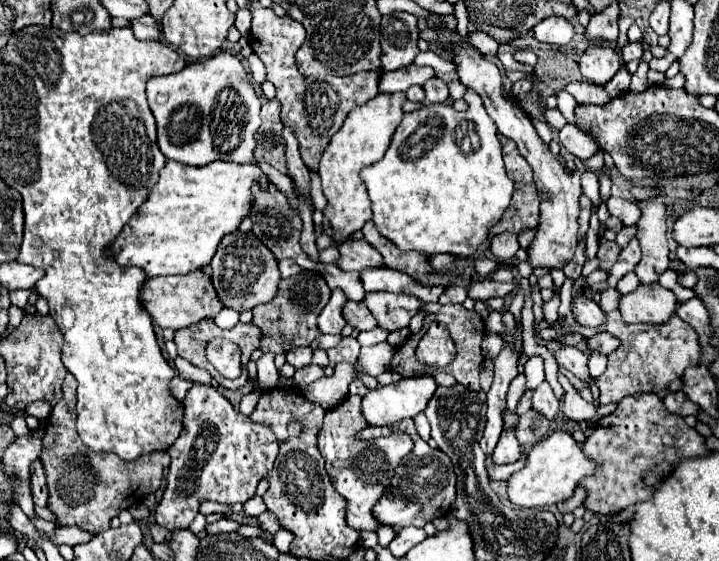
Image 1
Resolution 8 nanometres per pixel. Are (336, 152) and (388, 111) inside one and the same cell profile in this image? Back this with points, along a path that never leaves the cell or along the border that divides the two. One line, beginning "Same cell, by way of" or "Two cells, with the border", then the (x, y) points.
Same cell, by way of (362, 131)

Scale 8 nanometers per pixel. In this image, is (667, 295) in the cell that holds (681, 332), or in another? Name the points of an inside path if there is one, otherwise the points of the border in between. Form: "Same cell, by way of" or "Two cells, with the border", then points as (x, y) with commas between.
Two cells, with the border (619, 309), (622, 318), (628, 324), (653, 324), (654, 326), (661, 326), (662, 324), (665, 324), (675, 313)

